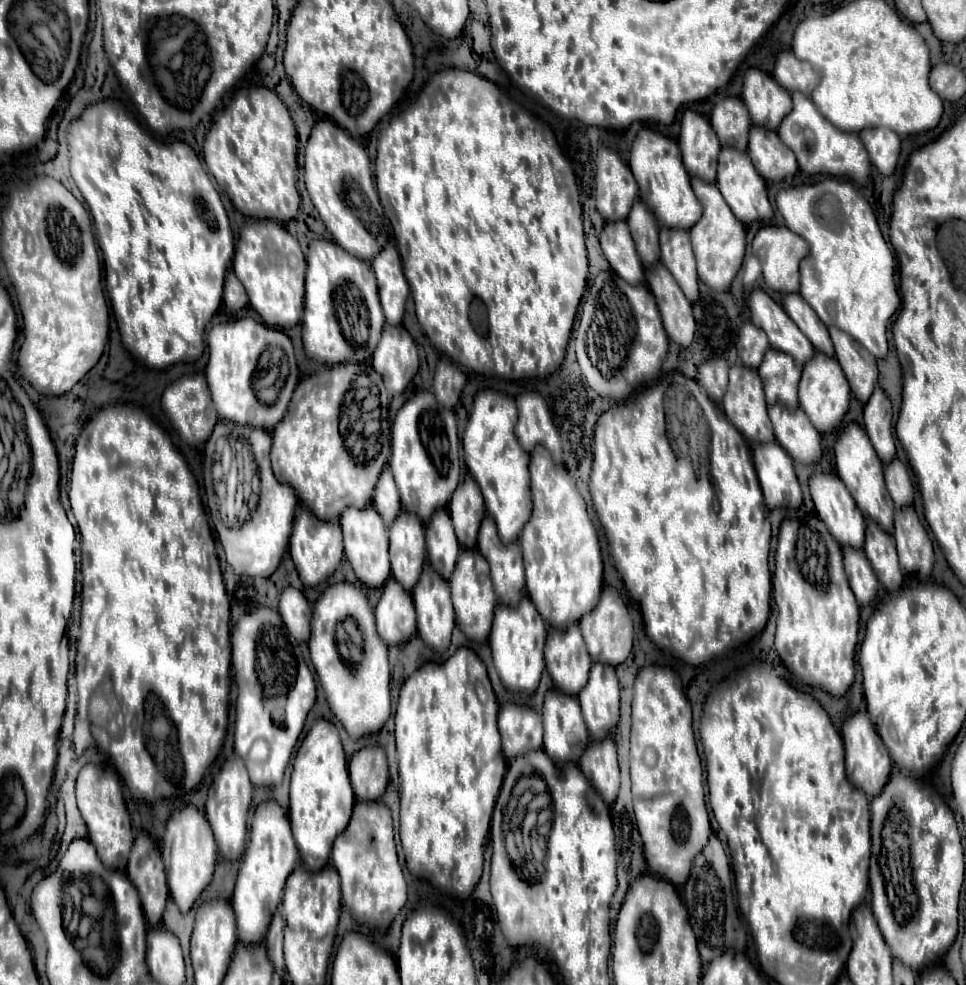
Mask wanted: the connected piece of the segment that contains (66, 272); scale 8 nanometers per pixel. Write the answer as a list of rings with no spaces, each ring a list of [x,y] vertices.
[[[49,176],[17,184],[11,192],[11,206],[3,212],[1,256],[23,316],[25,340],[19,346],[17,368],[39,394],[51,398],[63,396],[99,362],[109,334],[109,312],[101,288],[99,254],[91,232],[91,220],[83,204],[59,180]]]

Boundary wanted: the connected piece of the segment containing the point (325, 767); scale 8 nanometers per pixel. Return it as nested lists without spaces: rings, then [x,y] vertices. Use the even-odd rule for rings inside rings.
[[[317,720],[303,738],[291,772],[291,804],[289,822],[303,866],[309,872],[319,872],[327,866],[333,840],[347,828],[355,794],[347,774],[347,758],[339,740],[337,728],[327,720]]]

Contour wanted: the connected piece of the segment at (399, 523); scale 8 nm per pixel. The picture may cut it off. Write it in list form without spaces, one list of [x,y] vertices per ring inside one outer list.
[[[399,512],[399,518],[389,528],[391,536],[391,576],[411,592],[425,564],[425,528],[419,518]]]

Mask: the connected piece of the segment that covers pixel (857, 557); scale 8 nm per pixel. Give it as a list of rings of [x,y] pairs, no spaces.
[[[843,550],[845,572],[849,578],[849,586],[859,602],[859,606],[867,606],[879,588],[879,580],[871,574],[871,566],[867,566],[867,558],[863,558],[861,550]]]

